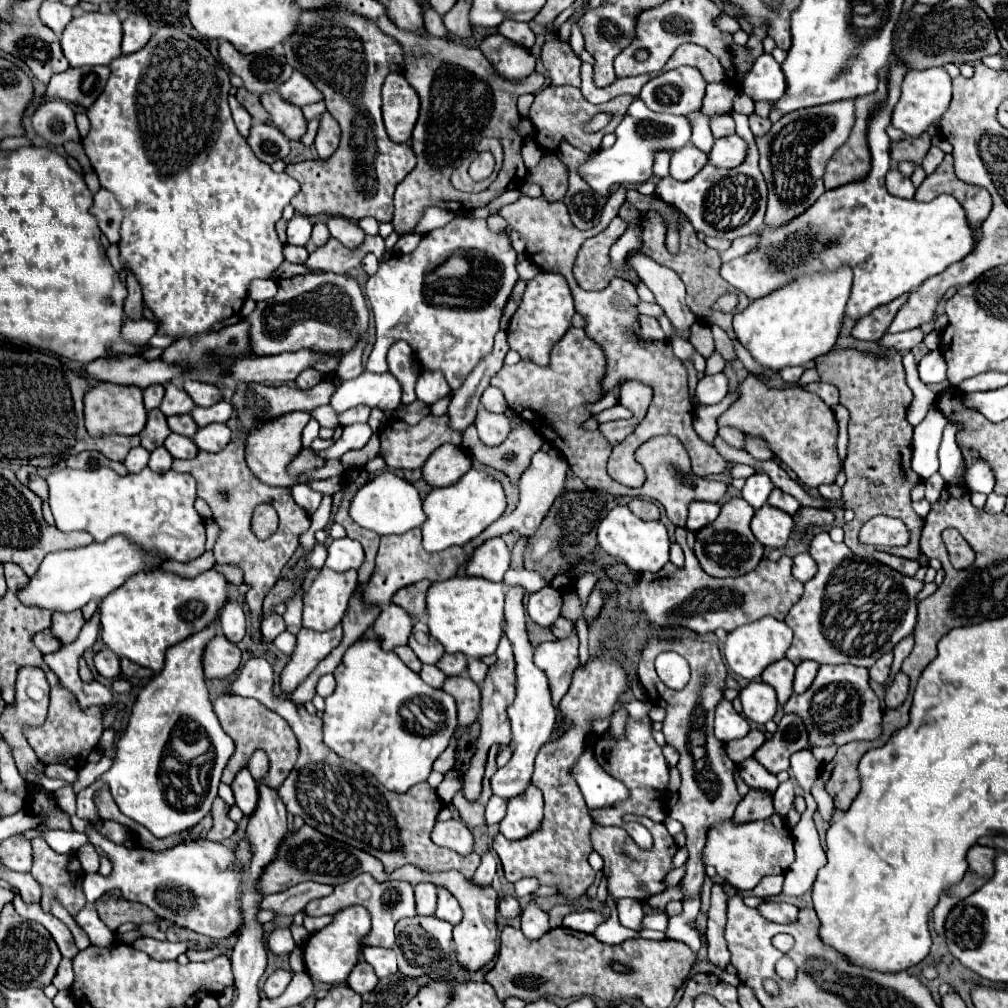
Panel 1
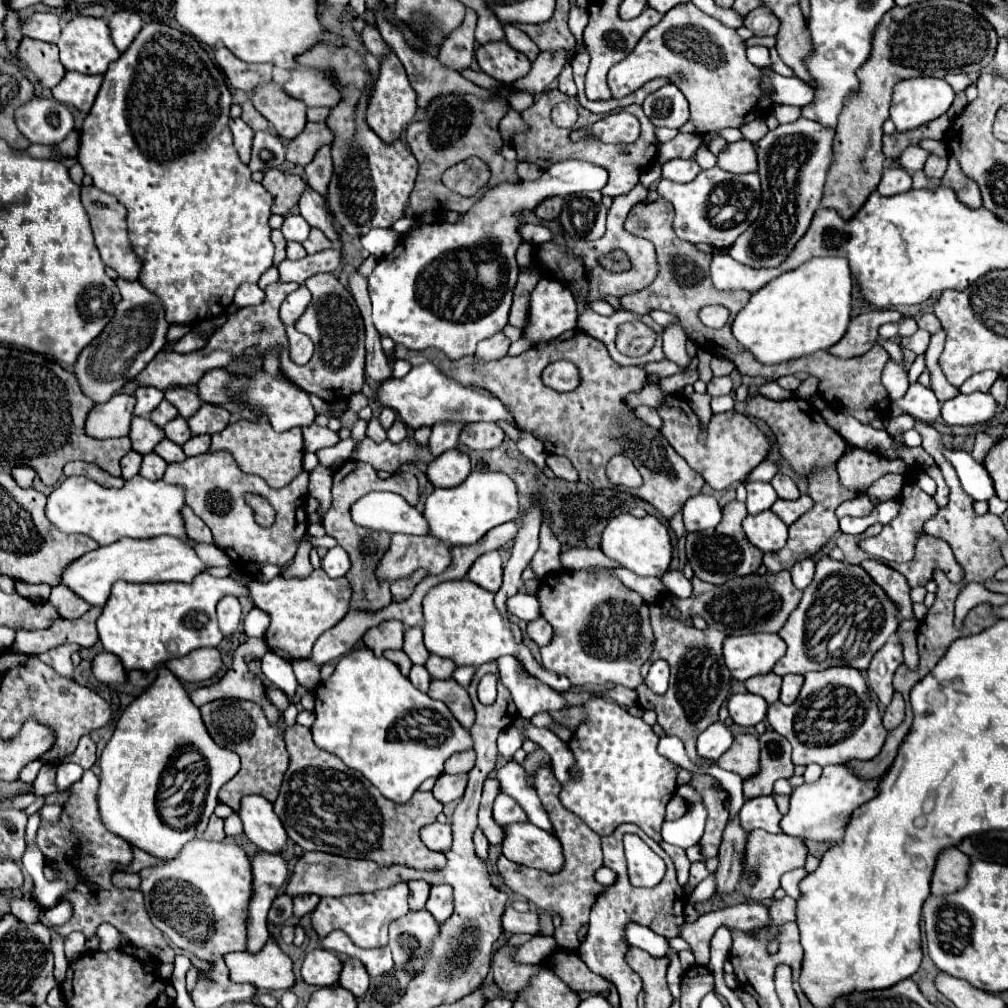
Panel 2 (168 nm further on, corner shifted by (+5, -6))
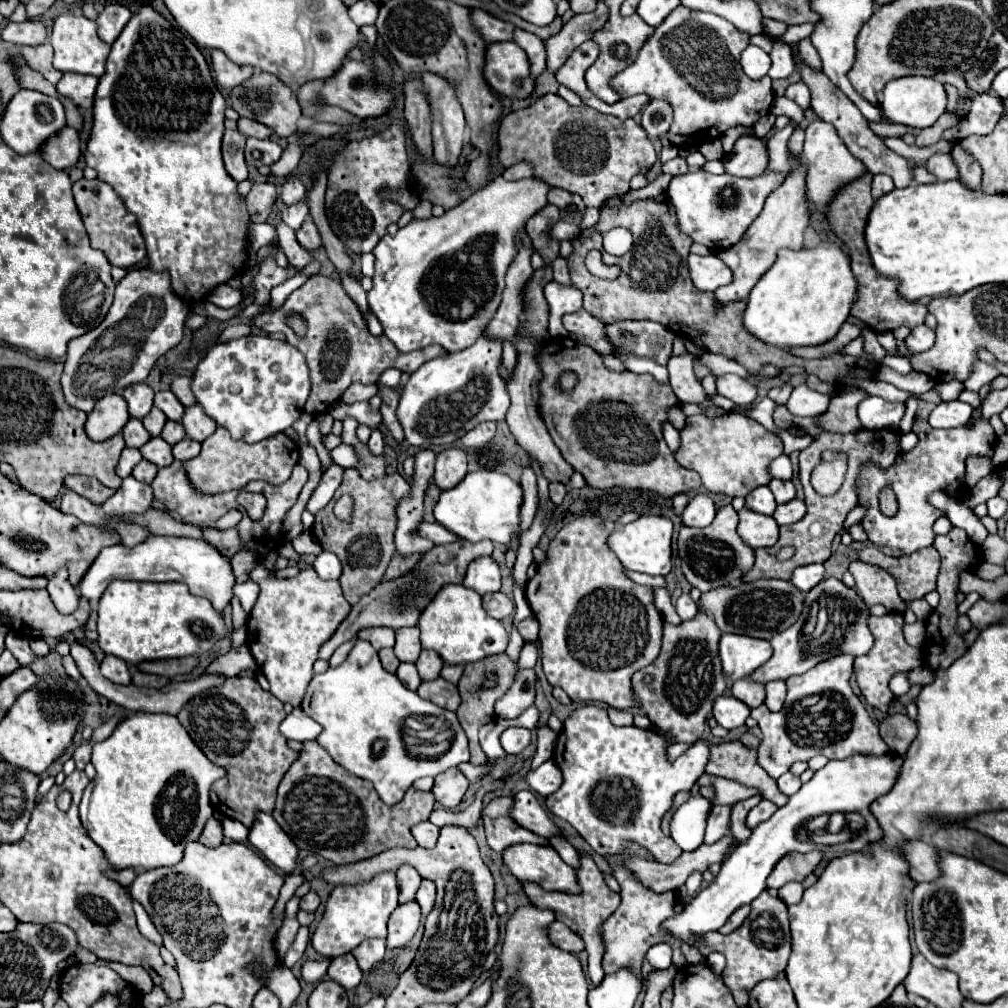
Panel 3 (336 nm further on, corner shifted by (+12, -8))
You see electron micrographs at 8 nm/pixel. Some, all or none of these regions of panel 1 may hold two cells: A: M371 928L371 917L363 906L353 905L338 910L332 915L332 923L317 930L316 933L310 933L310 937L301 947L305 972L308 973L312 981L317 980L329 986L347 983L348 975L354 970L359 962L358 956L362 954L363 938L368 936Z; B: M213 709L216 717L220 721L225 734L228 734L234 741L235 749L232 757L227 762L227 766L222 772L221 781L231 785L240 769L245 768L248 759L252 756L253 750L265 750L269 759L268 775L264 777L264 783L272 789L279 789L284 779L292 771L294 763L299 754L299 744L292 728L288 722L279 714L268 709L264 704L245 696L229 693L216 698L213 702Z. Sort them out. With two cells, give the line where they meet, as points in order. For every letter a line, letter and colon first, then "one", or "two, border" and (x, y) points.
A: one
B: one

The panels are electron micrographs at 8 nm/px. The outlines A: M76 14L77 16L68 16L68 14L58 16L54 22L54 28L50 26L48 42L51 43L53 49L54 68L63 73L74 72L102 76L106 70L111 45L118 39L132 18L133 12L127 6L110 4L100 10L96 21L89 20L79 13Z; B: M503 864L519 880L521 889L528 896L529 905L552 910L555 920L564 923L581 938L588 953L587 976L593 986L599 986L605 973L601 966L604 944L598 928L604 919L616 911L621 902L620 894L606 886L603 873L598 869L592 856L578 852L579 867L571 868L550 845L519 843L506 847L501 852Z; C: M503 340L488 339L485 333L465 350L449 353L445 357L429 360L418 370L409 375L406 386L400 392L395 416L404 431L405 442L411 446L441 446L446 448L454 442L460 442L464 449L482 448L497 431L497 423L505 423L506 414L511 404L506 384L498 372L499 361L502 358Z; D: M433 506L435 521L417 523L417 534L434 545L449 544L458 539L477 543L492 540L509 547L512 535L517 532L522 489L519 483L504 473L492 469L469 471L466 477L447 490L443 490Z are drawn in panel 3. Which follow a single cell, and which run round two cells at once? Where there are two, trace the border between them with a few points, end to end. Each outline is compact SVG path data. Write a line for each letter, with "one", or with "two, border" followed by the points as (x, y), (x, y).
A: two, border (96, 21), (97, 35), (110, 45)
B: two, border (575, 868), (574, 872), (578, 884), (577, 892), (547, 890), (533, 881), (519, 881)
C: two, border (497, 422), (485, 420), (478, 423), (460, 441)
D: two, border (435, 520), (447, 529), (459, 538)

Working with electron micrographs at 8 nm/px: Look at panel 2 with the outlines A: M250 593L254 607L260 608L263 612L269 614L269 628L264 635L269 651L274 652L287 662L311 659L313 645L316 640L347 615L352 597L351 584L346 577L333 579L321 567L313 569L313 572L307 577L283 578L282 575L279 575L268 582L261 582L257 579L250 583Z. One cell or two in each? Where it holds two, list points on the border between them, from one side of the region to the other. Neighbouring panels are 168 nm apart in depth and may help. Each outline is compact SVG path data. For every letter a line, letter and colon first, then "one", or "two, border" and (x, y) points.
A: one

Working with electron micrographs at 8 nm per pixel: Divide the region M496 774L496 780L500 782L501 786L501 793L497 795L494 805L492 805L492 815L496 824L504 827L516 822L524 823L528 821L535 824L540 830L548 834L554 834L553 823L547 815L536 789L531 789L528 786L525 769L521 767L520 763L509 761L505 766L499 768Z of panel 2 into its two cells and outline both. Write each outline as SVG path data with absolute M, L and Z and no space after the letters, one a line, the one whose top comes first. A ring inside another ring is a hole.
M509 761L505 766L497 770L496 780L500 782L501 793L508 794L515 799L528 816L528 822L535 824L540 830L548 834L554 834L553 823L547 815L547 811L541 803L536 789L531 789L527 783L525 769L520 763Z
M499 793L492 805L492 815L496 822L501 826L513 824L516 822L527 822L528 816L519 806L519 803L505 793Z

